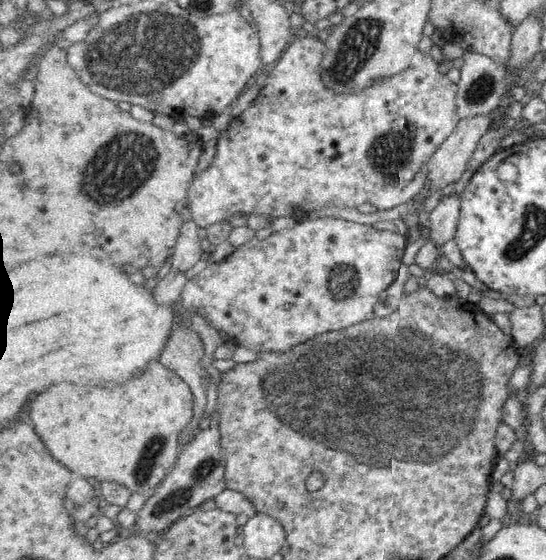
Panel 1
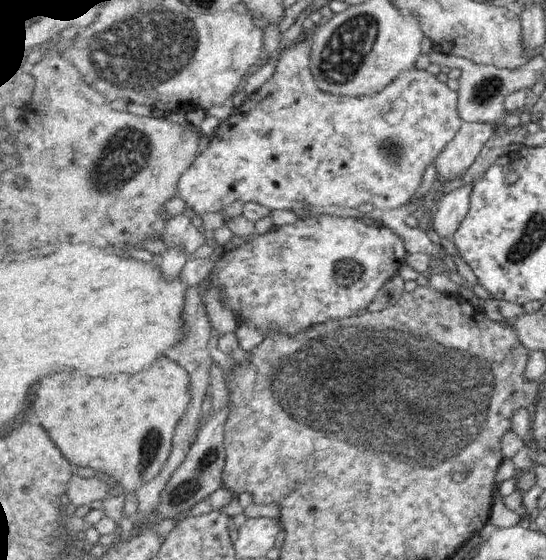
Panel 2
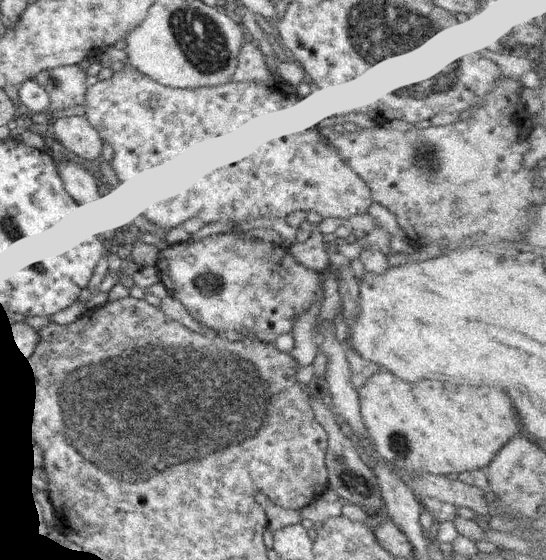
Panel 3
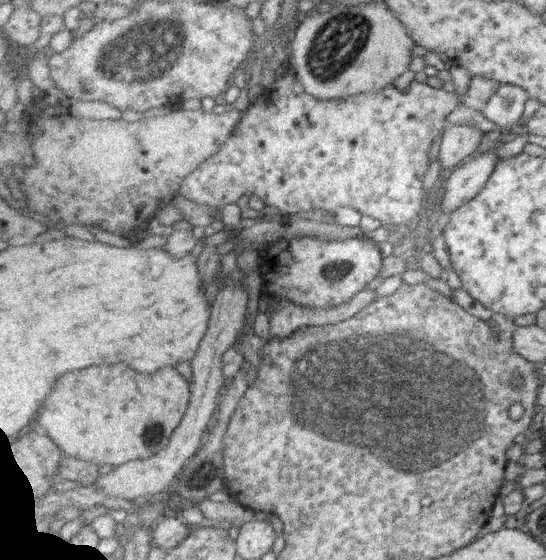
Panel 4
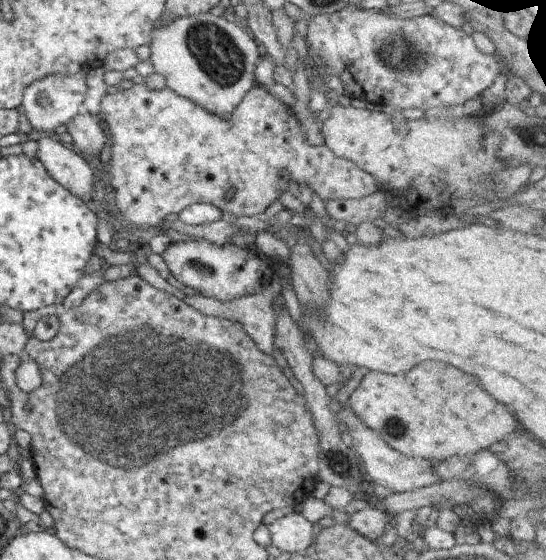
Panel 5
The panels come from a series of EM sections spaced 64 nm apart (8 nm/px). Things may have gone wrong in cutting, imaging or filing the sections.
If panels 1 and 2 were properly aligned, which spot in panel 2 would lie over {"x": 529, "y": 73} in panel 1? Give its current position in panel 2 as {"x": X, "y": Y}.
{"x": 531, "y": 79}

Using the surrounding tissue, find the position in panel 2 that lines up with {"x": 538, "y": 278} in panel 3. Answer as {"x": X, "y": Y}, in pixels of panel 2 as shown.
{"x": 10, "y": 270}

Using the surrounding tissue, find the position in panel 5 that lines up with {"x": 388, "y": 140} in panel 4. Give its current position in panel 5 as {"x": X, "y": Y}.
{"x": 155, "y": 140}

